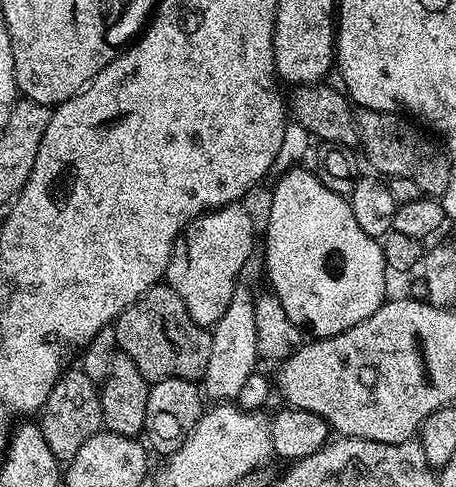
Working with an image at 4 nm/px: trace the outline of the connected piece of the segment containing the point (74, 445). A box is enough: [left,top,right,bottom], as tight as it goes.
[37,370,103,462]

